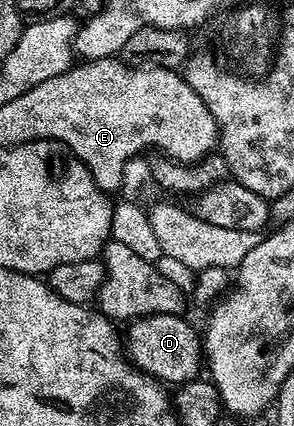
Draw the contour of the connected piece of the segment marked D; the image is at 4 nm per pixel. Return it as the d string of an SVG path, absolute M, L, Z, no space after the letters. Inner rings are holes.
M154 314L127 325L128 333L122 336L122 347L133 366L159 380L161 385L179 386L197 379L202 372L202 336L192 329L192 324L183 315Z

